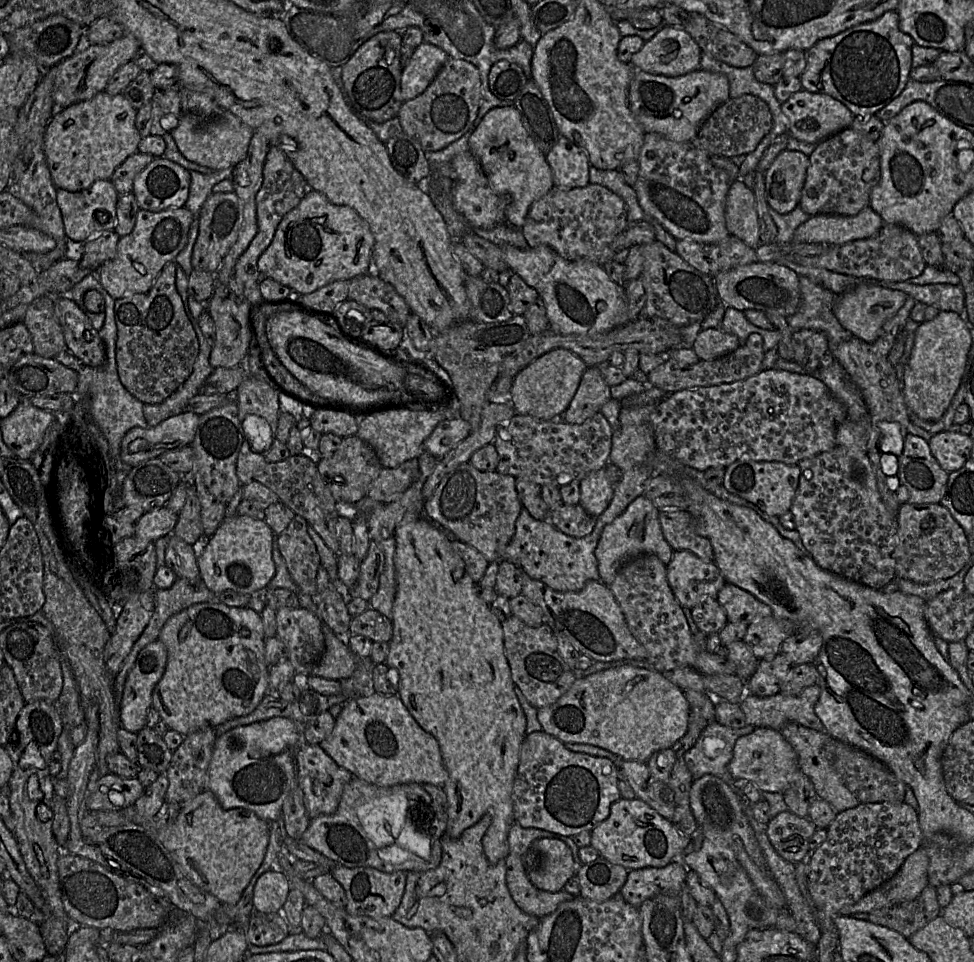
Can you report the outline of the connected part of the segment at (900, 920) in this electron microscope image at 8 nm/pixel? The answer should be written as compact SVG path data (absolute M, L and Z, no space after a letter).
M928 884L914 900L874 910L867 920L893 929L908 939L941 915L936 894L937 888Z

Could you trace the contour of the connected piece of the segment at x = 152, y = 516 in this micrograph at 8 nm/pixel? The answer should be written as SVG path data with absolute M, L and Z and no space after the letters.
M162 506L145 512L135 523L134 537L141 541L155 542L158 538L171 535L178 521L178 514Z

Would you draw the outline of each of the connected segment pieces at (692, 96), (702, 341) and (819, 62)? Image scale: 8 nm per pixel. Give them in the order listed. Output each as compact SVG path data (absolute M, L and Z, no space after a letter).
M702 69L679 77L668 77L635 70L635 75L629 88L629 105L631 111L645 133L657 133L679 143L691 141L711 113L729 98L729 81L726 75Z
M720 328L701 331L692 346L700 360L713 360L729 354L740 346L737 336Z
M887 11L874 21L853 26L824 38L806 51L806 67L799 76L802 89L825 93L844 104L855 116L875 114L905 88L912 70L912 37L899 28L896 11Z

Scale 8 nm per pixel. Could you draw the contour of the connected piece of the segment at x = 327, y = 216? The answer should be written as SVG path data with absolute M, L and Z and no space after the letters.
M309 190L300 203L279 223L270 245L257 261L259 272L290 288L292 294L306 295L334 281L351 280L371 270L374 237L367 222L351 207L335 205L325 195Z

